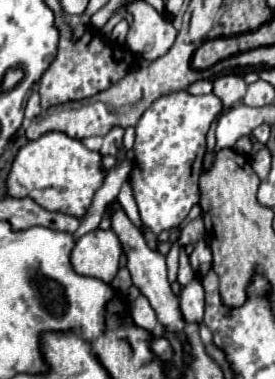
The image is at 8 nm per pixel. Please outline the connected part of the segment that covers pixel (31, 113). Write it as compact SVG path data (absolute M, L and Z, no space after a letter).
M35 90L29 97L25 106L25 118L32 120L41 113L40 96Z

